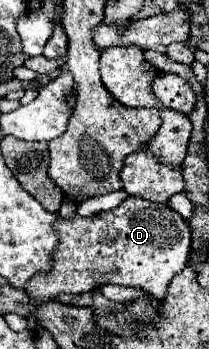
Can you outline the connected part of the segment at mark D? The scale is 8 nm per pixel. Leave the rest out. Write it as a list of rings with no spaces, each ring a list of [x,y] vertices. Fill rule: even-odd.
[[[127,197],[119,207],[109,209],[107,213],[97,213],[97,217],[81,217],[75,213],[73,219],[65,219],[59,215],[53,229],[59,241],[53,251],[53,265],[49,271],[35,273],[25,289],[33,301],[51,301],[59,293],[87,293],[105,283],[137,287],[163,301],[171,279],[185,269],[191,251],[191,229],[185,219],[169,209],[169,205],[153,203],[141,197]]]

